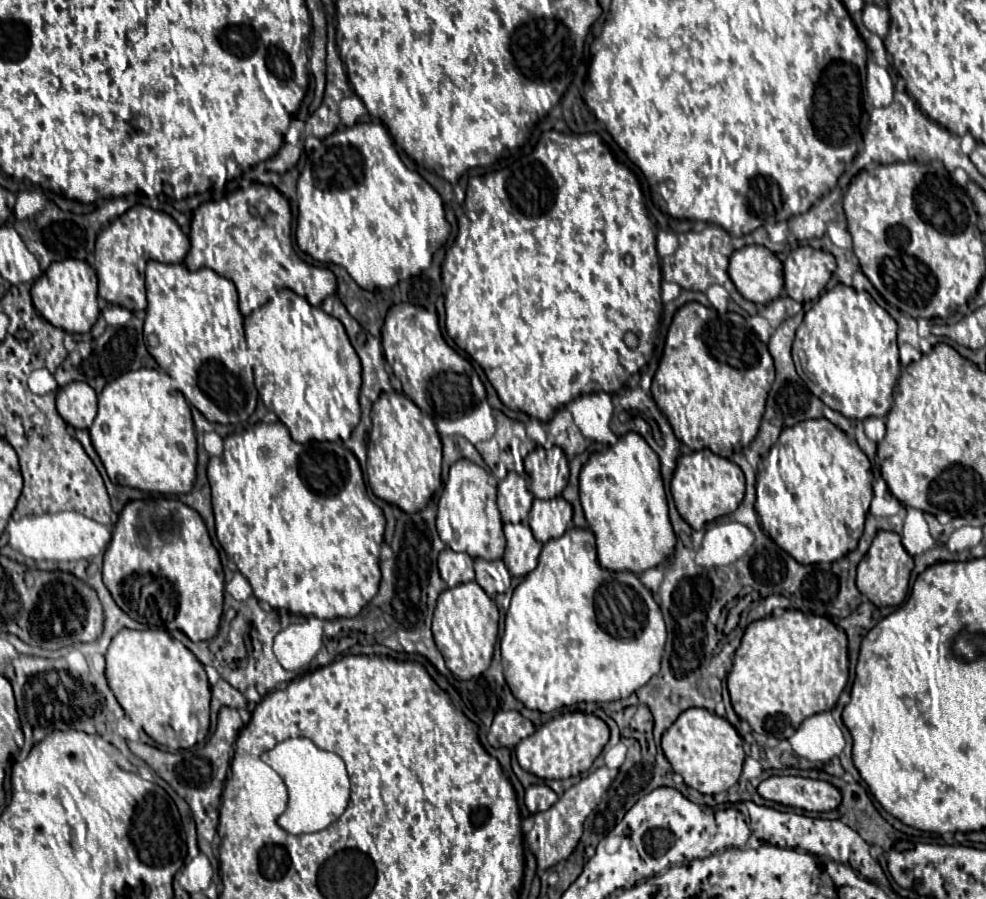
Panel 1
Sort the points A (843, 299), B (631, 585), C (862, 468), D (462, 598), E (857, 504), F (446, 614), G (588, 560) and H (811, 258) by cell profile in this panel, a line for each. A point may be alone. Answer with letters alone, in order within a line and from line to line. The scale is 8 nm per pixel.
A
B G
C E
D F
H

